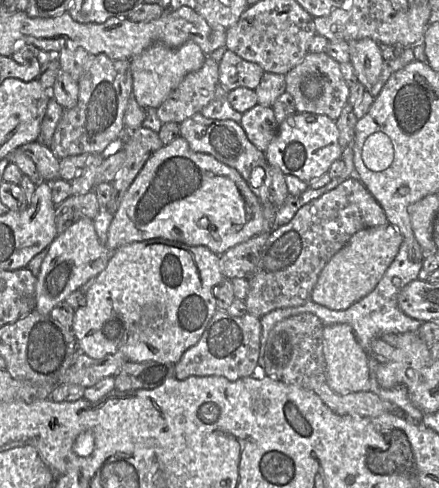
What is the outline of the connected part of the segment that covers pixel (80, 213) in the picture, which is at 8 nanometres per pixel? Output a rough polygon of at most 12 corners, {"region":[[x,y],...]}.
{"region":[[96,194],[71,195],[55,206],[57,234],[100,211]]}

